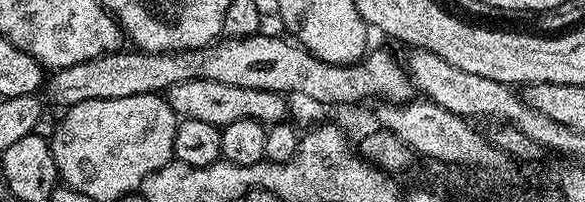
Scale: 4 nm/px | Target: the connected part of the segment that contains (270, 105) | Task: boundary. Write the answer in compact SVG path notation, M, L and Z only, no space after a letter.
M193 78L171 86L164 97L179 119L191 118L201 120L203 124L212 124L219 128L228 124L236 124L236 120L256 120L263 124L273 124L287 117L287 99L271 90L253 90L240 88L236 84L220 84L220 80Z

